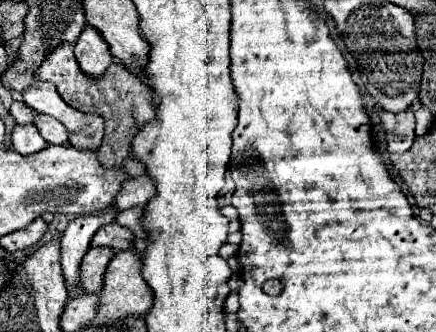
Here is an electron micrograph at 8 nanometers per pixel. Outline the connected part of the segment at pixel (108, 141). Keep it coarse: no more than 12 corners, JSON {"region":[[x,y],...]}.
{"region":[[73,43],[37,67],[67,105],[105,119],[99,161],[145,173],[135,133],[157,115],[155,91],[115,61],[81,71]]}

